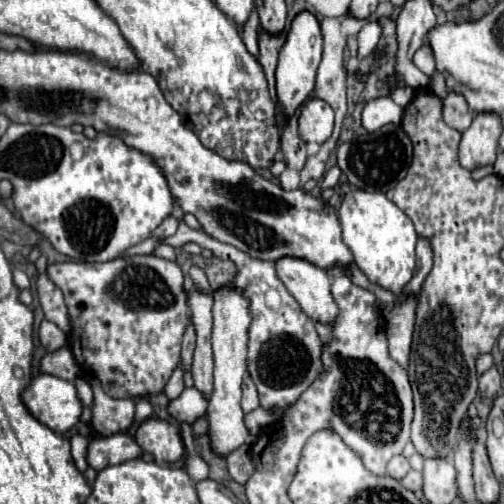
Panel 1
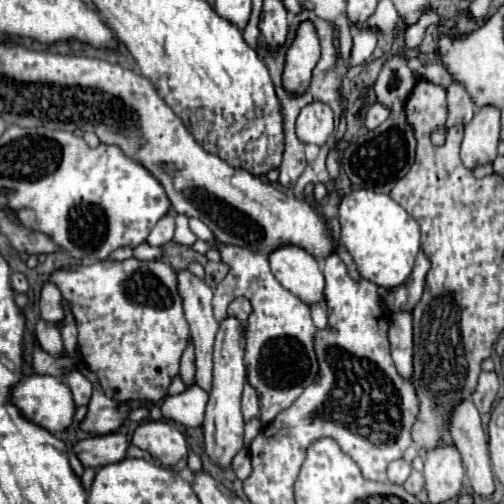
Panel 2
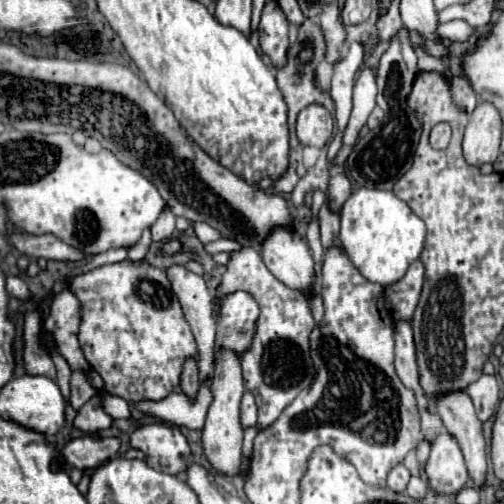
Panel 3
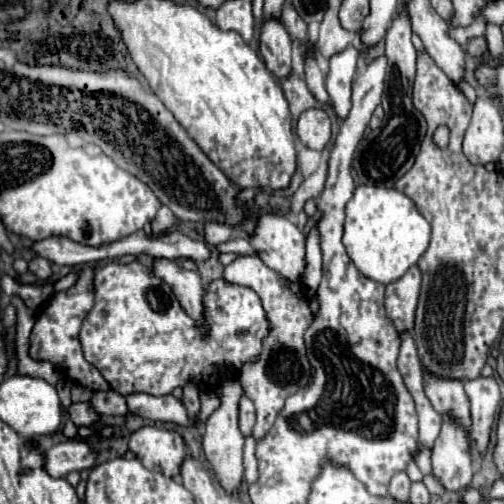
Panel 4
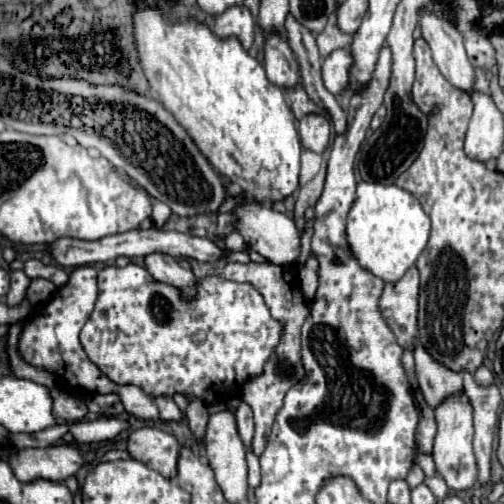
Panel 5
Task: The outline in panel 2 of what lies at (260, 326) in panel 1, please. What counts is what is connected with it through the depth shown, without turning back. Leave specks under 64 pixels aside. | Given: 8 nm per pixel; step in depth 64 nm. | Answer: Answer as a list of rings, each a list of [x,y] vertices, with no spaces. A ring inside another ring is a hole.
[[[180,214],[176,216],[176,234],[174,234],[174,240],[180,242],[180,244],[188,244],[188,246],[192,246],[196,242],[196,236],[188,228],[188,218],[186,216],[180,216]],[[220,244],[222,262],[230,266],[226,278],[216,286],[213,297],[213,313],[218,322],[227,315],[228,305],[234,298],[244,296],[252,302],[252,316],[246,334],[246,378],[258,392],[260,422],[270,424],[284,408],[288,408],[306,386],[310,386],[318,374],[318,362],[314,354],[316,326],[310,318],[310,308],[298,296],[288,292],[270,272],[266,256],[248,252],[248,248]]]

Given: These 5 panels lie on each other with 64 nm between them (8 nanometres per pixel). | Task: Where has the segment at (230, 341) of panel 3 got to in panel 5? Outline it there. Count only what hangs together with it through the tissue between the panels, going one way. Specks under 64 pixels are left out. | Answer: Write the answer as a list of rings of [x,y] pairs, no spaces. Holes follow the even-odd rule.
[[[128,264],[124,268],[118,266],[106,266],[104,270],[100,270],[98,274],[98,300],[96,300],[96,308],[90,314],[88,322],[82,328],[80,334],[80,342],[88,354],[88,358],[116,384],[134,384],[138,386],[144,394],[148,396],[174,396],[174,394],[184,394],[186,398],[198,398],[202,400],[206,406],[216,404],[216,402],[228,402],[232,398],[236,398],[240,394],[240,388],[254,376],[260,376],[260,372],[264,372],[264,364],[268,360],[268,356],[272,356],[272,352],[276,350],[276,344],[280,344],[280,336],[284,332],[284,324],[280,324],[278,320],[272,318],[264,298],[260,296],[260,292],[252,286],[252,284],[240,284],[240,282],[232,282],[226,280],[222,276],[209,276],[204,279],[198,279],[196,283],[197,296],[192,300],[182,300],[180,290],[176,286],[170,284],[162,284],[158,280],[154,280],[146,268],[136,266],[136,264]]]

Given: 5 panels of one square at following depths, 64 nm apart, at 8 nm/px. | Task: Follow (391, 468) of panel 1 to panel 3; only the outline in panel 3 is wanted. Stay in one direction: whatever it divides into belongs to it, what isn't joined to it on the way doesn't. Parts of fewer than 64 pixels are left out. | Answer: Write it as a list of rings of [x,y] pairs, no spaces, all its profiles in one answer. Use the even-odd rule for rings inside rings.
[[[398,464],[392,468],[392,472],[388,474],[388,488],[392,492],[404,492],[406,486],[408,486],[408,480],[410,480],[410,472],[406,470],[404,464]]]

